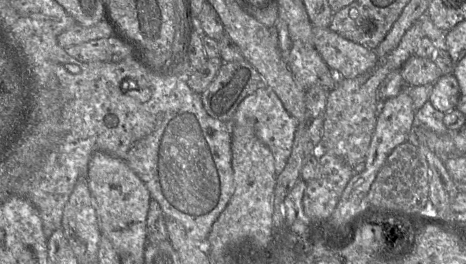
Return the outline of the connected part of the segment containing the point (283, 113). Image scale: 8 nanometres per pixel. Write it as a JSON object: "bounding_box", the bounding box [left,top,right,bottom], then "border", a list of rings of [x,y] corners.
{"bounding_box":[227,87,299,176],"border":[[[270,87],[258,89],[247,96],[239,104],[232,120],[227,124],[230,124],[230,130],[233,124],[253,126],[257,137],[270,149],[274,157],[276,176],[283,171],[292,151],[299,122],[286,111],[281,100]]]}

